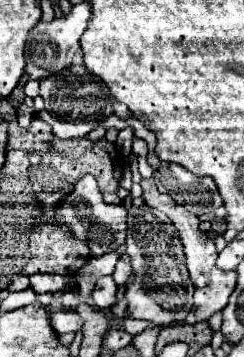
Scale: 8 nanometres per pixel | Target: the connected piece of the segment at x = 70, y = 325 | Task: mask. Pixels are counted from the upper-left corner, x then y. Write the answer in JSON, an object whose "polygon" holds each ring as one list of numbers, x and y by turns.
{"polygon":[[58,310,50,316,50,324,56,334,64,332,78,332,82,328,82,318,78,312,72,310]]}

